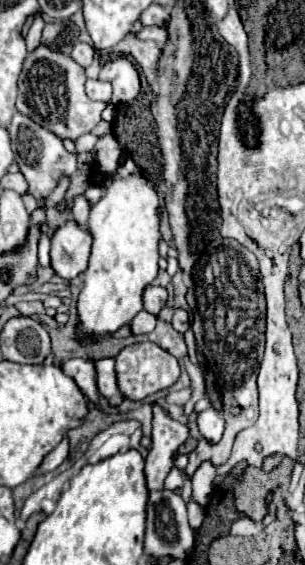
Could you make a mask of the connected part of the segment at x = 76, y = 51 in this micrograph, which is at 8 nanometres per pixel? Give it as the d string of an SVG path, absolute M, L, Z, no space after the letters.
M77 42L77 44L73 46L71 58L73 58L73 60L79 64L79 66L83 66L83 68L87 68L87 66L91 64L93 56L95 56L95 50L93 50L93 46L91 46L91 44L85 44L85 42Z

